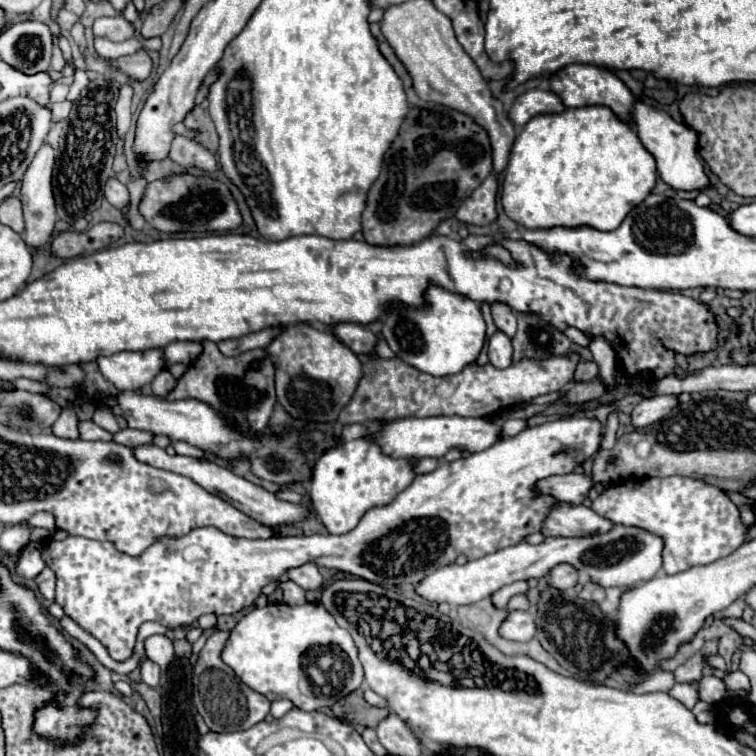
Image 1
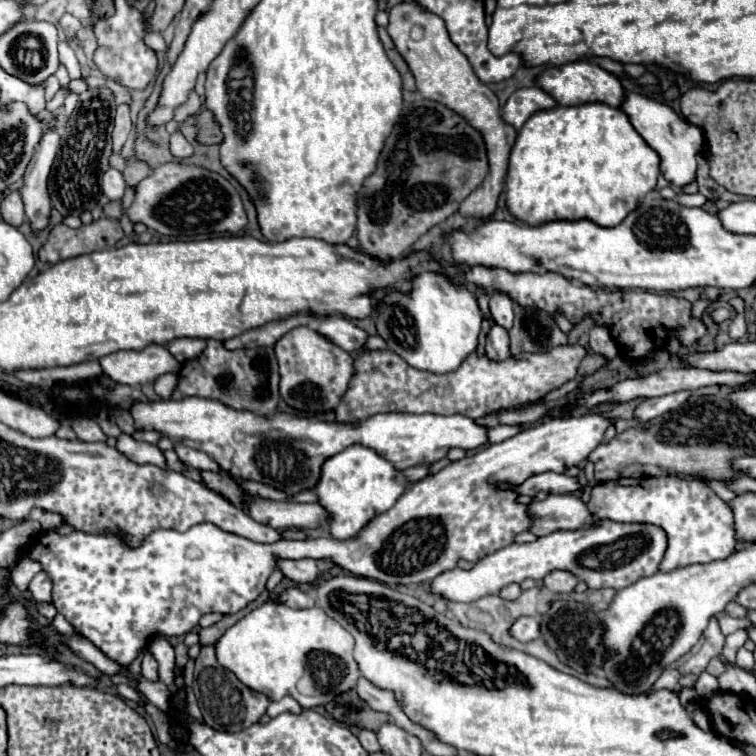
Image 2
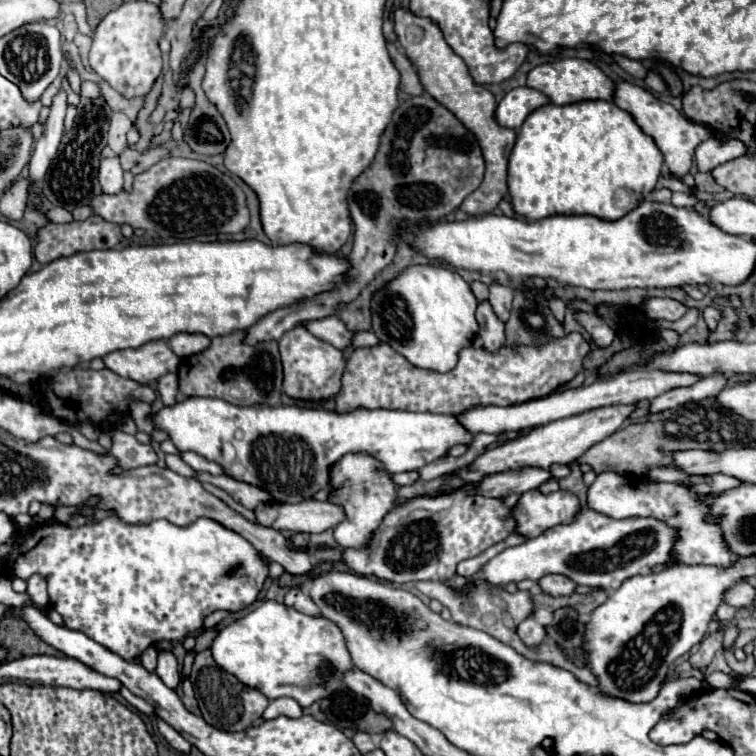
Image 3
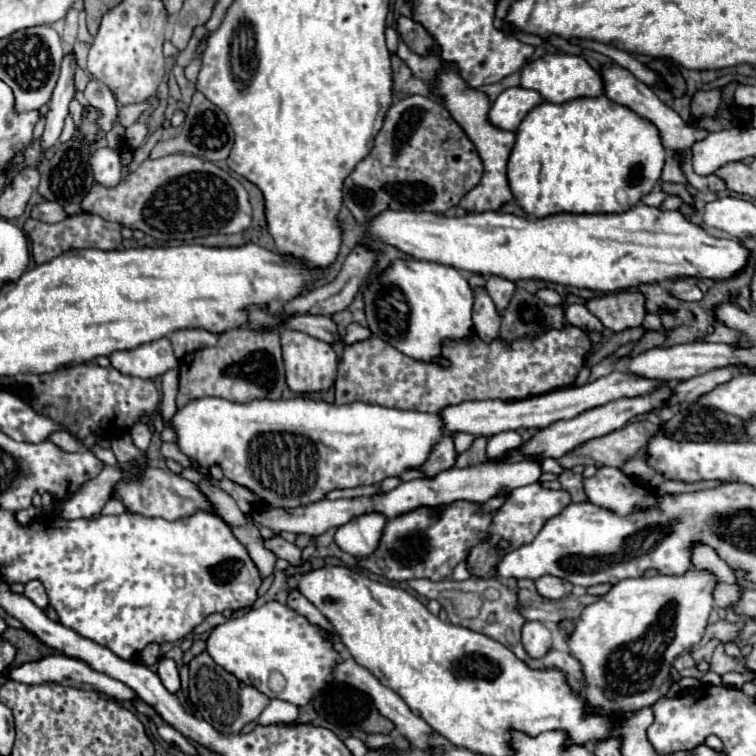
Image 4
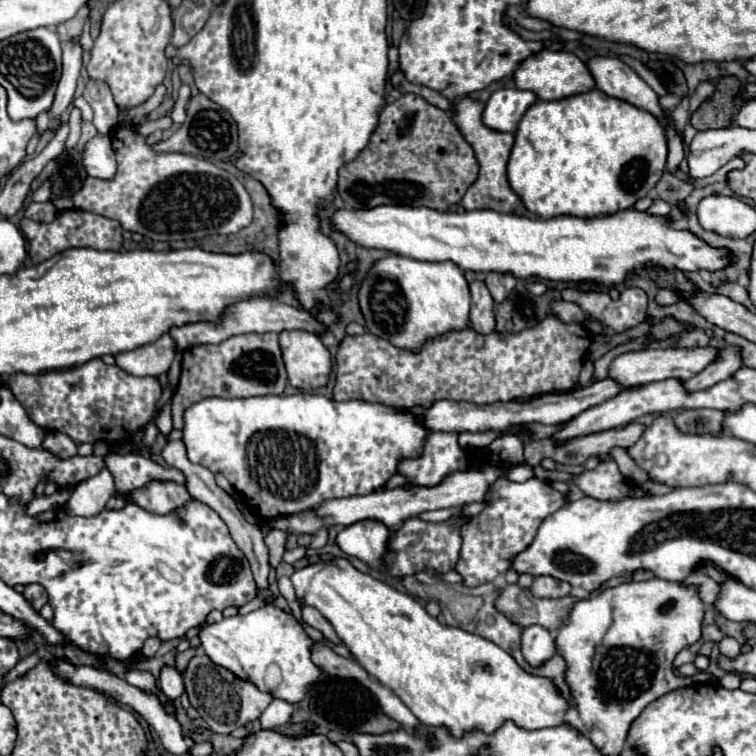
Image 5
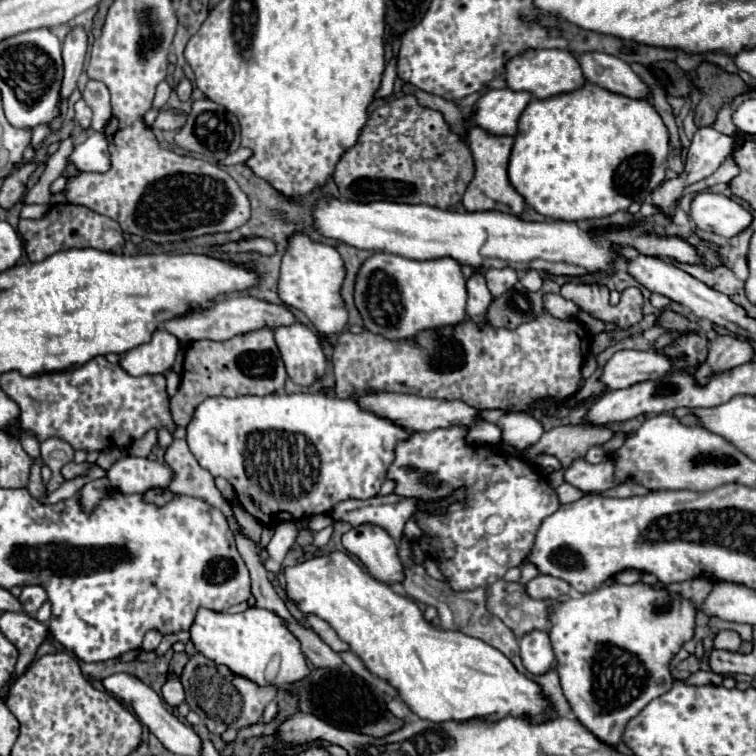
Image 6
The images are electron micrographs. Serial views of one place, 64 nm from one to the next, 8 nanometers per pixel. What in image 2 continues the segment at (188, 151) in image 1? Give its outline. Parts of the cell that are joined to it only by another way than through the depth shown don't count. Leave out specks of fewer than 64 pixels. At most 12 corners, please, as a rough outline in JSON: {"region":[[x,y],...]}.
{"region":[[176,130],[170,136],[170,150],[176,158],[186,158],[194,146]]}

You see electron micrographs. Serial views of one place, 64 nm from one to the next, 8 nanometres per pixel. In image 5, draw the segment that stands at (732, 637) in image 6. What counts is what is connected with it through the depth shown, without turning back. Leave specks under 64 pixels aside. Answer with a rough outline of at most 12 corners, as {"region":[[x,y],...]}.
{"region":[[724,636],[718,648],[722,654],[734,658],[740,654],[740,642]]}

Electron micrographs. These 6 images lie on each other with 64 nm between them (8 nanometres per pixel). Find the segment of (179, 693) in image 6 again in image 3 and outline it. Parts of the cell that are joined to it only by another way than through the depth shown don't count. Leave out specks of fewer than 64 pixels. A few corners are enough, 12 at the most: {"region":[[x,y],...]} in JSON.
{"region":[[172,652],[158,654],[156,674],[168,688],[180,684]]}

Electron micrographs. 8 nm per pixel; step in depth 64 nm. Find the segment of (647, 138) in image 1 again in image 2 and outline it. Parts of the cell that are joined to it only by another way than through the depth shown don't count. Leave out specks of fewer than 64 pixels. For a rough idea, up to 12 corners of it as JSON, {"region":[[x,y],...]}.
{"region":[[626,92],[620,110],[660,154],[668,182],[696,180],[702,128]]}

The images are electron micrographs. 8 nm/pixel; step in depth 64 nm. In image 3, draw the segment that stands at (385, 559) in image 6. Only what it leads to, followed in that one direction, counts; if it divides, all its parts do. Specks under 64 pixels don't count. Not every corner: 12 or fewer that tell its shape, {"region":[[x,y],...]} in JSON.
{"region":[[368,454],[330,470],[346,520],[342,548],[360,548],[392,510],[398,486]]}

